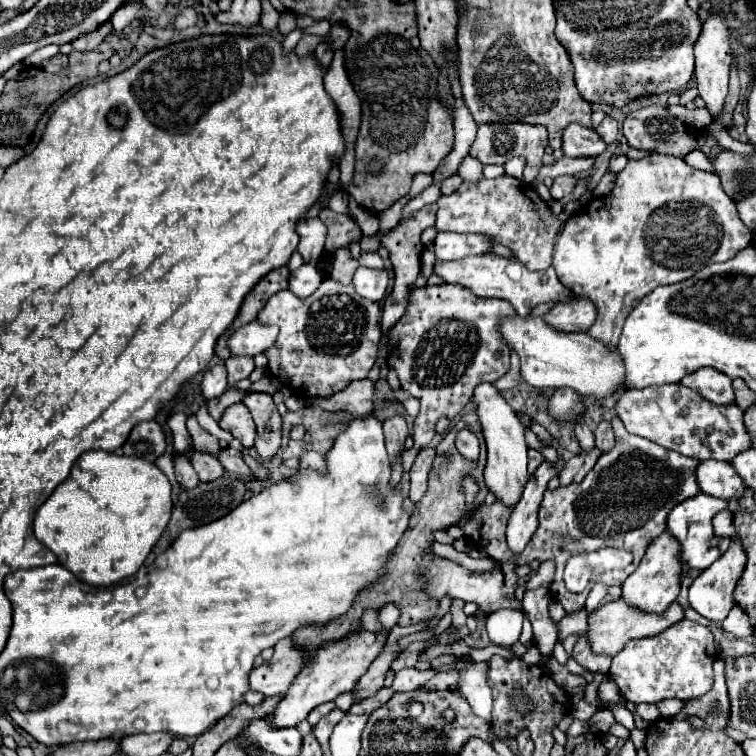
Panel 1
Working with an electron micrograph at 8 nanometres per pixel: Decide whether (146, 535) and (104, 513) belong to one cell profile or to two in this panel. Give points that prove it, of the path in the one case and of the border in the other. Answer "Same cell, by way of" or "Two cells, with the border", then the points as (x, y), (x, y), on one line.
Same cell, by way of (144, 540), (126, 543)

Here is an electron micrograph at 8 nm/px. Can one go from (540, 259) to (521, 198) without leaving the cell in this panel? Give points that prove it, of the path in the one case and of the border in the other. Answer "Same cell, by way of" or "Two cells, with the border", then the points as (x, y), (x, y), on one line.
Same cell, by way of (546, 243)

